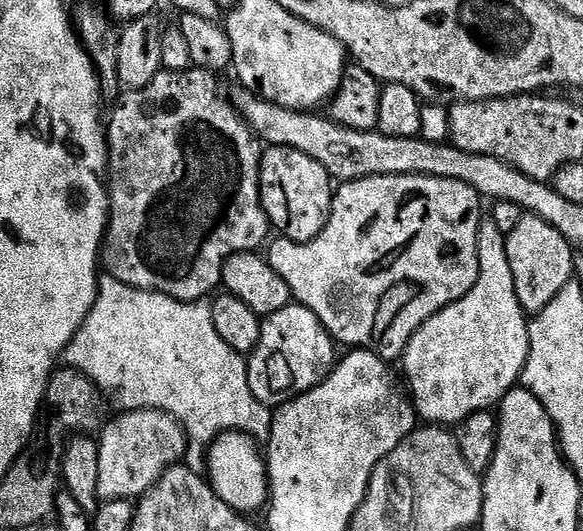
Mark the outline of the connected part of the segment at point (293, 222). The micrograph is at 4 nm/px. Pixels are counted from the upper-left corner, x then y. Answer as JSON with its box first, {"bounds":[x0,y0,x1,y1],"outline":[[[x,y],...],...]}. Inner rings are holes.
{"bounds":[261,145,335,241],"outline":[[[274,145],[266,148],[261,155],[261,202],[270,226],[277,229],[286,241],[310,241],[323,231],[329,222],[333,206],[335,182],[327,170],[311,155],[295,151],[291,147]]]}

